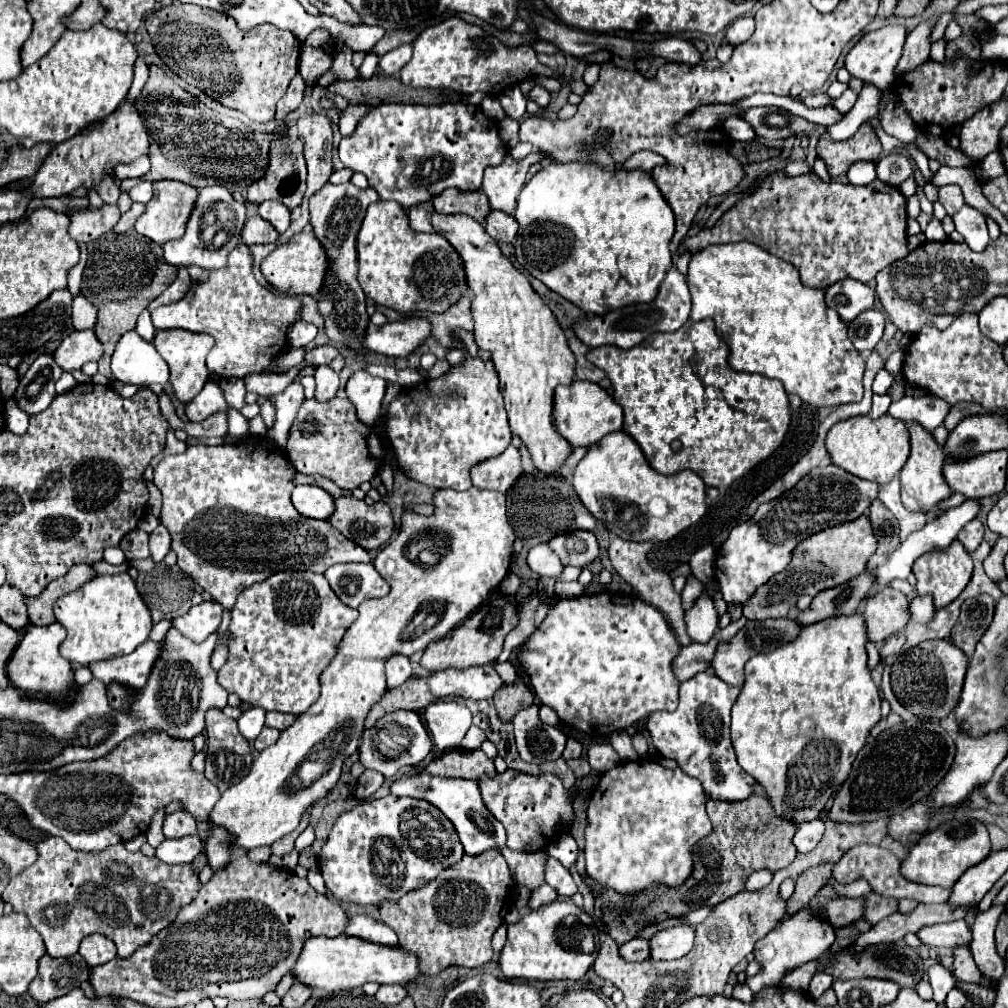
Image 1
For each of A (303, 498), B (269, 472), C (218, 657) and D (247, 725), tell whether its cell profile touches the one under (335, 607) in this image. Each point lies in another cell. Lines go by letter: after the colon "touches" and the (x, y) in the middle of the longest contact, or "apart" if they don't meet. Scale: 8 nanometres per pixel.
A: apart
B: touches (272, 575)
C: touches (225, 659)
D: touches (256, 706)

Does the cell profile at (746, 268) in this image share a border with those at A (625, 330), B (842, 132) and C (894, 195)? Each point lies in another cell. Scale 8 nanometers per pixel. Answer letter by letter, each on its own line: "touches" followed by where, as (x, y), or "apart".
A: touches (690, 296)
B: apart
C: touches (770, 253)

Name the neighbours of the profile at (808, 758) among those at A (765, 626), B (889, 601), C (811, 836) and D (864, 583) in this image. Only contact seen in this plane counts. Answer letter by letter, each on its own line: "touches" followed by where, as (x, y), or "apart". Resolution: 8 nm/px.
A: touches (766, 652)
B: touches (865, 622)
C: touches (807, 820)
D: touches (831, 617)

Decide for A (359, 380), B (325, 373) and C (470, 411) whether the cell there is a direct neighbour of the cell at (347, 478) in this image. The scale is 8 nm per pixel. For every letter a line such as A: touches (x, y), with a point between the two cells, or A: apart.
A: touches (358, 414)
B: touches (323, 401)
C: touches (385, 440)

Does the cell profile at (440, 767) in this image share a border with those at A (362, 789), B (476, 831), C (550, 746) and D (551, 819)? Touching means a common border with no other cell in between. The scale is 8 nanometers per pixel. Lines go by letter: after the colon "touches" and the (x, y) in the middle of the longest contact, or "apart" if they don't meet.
A: apart
B: touches (450, 776)
C: apart
D: touches (486, 773)

